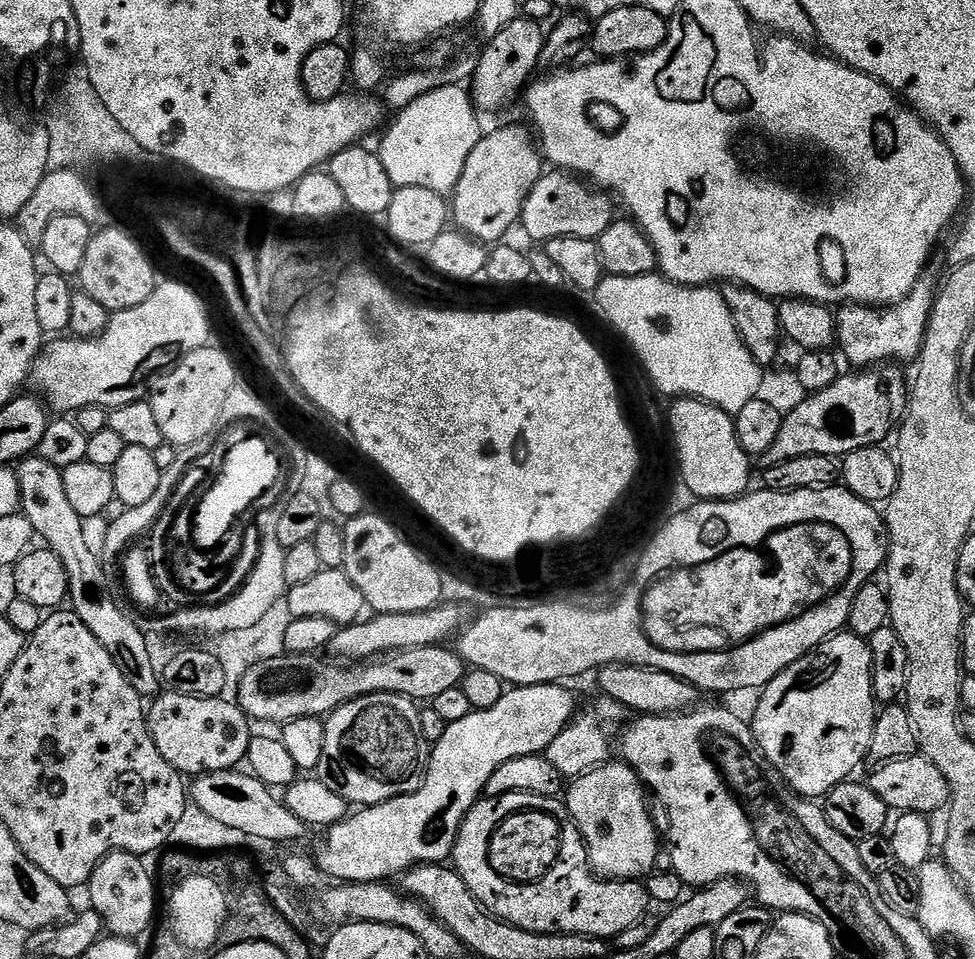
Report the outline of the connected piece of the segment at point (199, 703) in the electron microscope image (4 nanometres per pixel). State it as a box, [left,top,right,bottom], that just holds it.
[146,690,254,778]

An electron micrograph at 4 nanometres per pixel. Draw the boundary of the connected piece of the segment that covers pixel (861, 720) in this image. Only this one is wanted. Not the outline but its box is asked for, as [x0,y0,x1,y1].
[750,630,878,801]

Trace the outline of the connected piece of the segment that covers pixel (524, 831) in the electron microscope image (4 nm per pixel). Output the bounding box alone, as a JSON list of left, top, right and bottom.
[485,807,572,888]

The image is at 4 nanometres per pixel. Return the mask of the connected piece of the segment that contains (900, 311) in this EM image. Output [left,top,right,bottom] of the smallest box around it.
[835,278,934,370]

